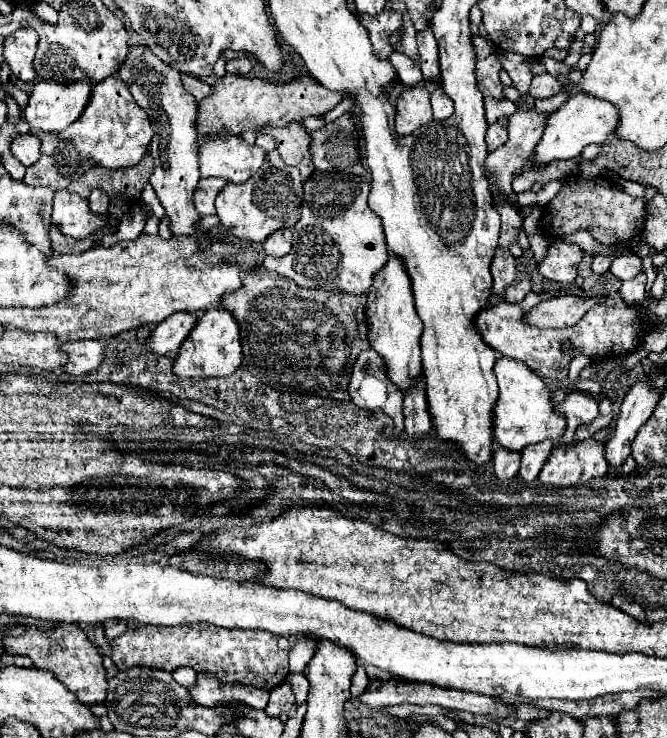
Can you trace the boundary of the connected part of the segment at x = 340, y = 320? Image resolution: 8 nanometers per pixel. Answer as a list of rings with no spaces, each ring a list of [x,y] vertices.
[[[267,269],[246,272],[243,275],[243,287],[235,293],[223,295],[223,307],[229,309],[241,325],[245,365],[253,375],[261,379],[261,383],[269,383],[277,391],[331,397],[343,401],[349,401],[347,381],[351,375],[351,367],[357,355],[363,349],[369,349],[365,303],[367,303],[367,295],[347,295],[339,291],[305,289],[299,287],[293,279],[285,279],[283,275],[275,275],[275,271],[267,271]]]

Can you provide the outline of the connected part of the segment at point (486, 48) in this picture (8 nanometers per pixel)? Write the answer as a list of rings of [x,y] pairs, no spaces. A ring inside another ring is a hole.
[[[479,34],[475,36],[473,44],[477,61],[487,58],[494,50],[490,41],[481,37]]]

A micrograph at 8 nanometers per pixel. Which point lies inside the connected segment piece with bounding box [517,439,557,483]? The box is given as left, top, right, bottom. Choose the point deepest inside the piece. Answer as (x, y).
(533, 457)

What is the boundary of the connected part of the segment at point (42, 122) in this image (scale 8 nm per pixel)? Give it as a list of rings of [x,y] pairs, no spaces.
[[[39,81],[23,109],[23,119],[31,129],[57,133],[69,127],[85,109],[91,97],[91,83],[77,81],[73,85],[57,85],[55,81]]]

